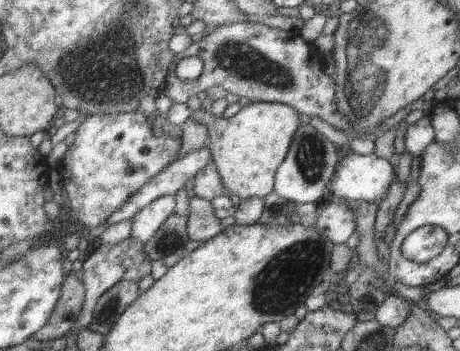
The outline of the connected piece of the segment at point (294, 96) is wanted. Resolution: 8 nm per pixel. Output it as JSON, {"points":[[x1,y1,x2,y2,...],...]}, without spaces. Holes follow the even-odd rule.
{"points":[[246,19,221,24,177,53,168,69,165,95,172,104,182,104,191,95,221,86,230,99,244,97,249,102,287,105,299,115,317,117,339,130,347,130,351,128,350,124,336,109,334,78,323,72,321,61,320,52,302,40,296,28,282,31],[183,57,197,57,203,61,203,69,197,79,179,79,175,75,175,63]]}

